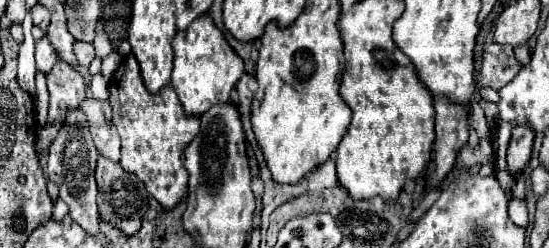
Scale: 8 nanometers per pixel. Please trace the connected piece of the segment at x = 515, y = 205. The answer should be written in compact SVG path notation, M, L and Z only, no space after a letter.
M513 198L509 202L509 218L517 224L517 226L527 226L527 206L523 200L519 198Z

